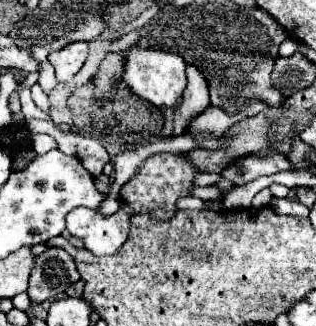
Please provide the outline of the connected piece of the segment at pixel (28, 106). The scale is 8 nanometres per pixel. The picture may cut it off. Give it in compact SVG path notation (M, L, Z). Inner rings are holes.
M22 87L20 92L20 101L21 101L21 111L24 114L25 118L33 119L43 119L46 121L51 120L51 117L39 109L31 97L31 90Z

